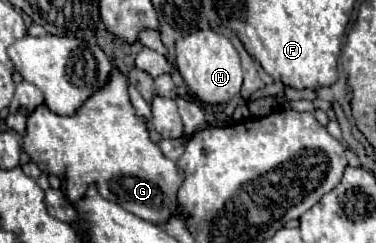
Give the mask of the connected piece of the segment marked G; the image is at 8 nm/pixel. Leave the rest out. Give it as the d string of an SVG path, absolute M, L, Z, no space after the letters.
M119 69L113 71L109 83L89 97L73 117L61 117L45 105L37 107L29 117L23 147L43 173L67 179L67 199L73 203L95 183L105 199L119 203L149 223L165 225L171 217L183 217L177 191L185 175L151 141L149 123L135 113L127 95L127 81Z

